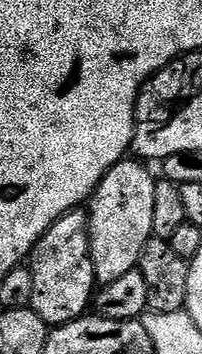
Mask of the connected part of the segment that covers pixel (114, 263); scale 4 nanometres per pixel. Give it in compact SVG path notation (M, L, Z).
M130 161L116 163L88 202L90 255L94 280L99 287L112 284L112 280L120 280L120 276L128 276L128 272L138 269L144 248L154 237L152 207L156 204L156 178L150 175L146 167L149 165Z

